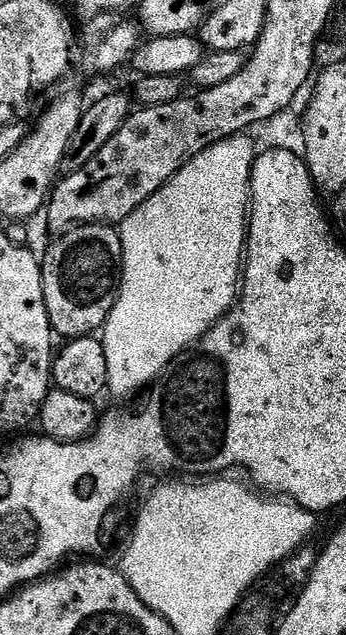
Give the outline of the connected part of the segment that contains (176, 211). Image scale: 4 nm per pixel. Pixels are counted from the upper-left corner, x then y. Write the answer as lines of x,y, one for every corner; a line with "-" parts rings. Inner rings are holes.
246,133
231,135
228,139
221,139
213,143
208,149
204,149
196,157
192,157
185,165
165,183
158,192
144,205
140,205
120,225
122,236
122,287
118,290
118,299
114,302
114,308
106,325
100,332
100,338
106,356
108,357
108,387
118,395
126,395
129,391
138,391
142,386
153,384
165,371
166,366
172,360
178,358
187,350
189,345
197,344
198,340
234,306
240,294
240,276
244,270
244,252
248,246
248,208
250,205
250,171
254,167
256,150
251,136

